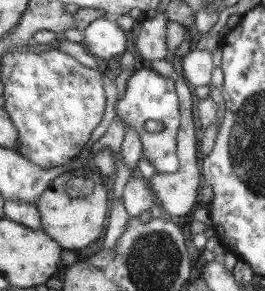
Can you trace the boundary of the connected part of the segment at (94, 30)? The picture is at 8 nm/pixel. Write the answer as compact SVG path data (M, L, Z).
M108 16L96 18L82 34L82 45L101 63L110 57L120 57L120 53L126 51L128 45L126 33L114 21L108 21Z

